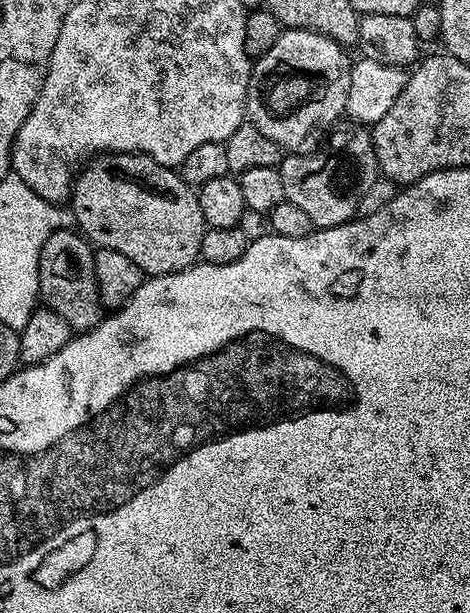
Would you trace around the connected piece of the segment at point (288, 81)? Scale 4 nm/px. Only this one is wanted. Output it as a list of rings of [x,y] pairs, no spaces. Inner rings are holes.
[[[283,29],[280,32],[277,43],[273,43],[273,47],[269,47],[269,51],[265,51],[265,55],[261,55],[251,67],[251,78],[249,79],[249,87],[247,88],[247,117],[250,124],[257,127],[257,131],[261,131],[261,135],[273,139],[273,143],[277,143],[280,149],[288,154],[293,153],[310,153],[319,148],[324,140],[325,134],[336,124],[335,121],[340,116],[344,116],[347,107],[347,96],[349,95],[349,75],[353,64],[352,58],[347,58],[348,50],[344,46],[339,45],[331,37],[326,37],[323,33],[314,33],[311,29]]]

